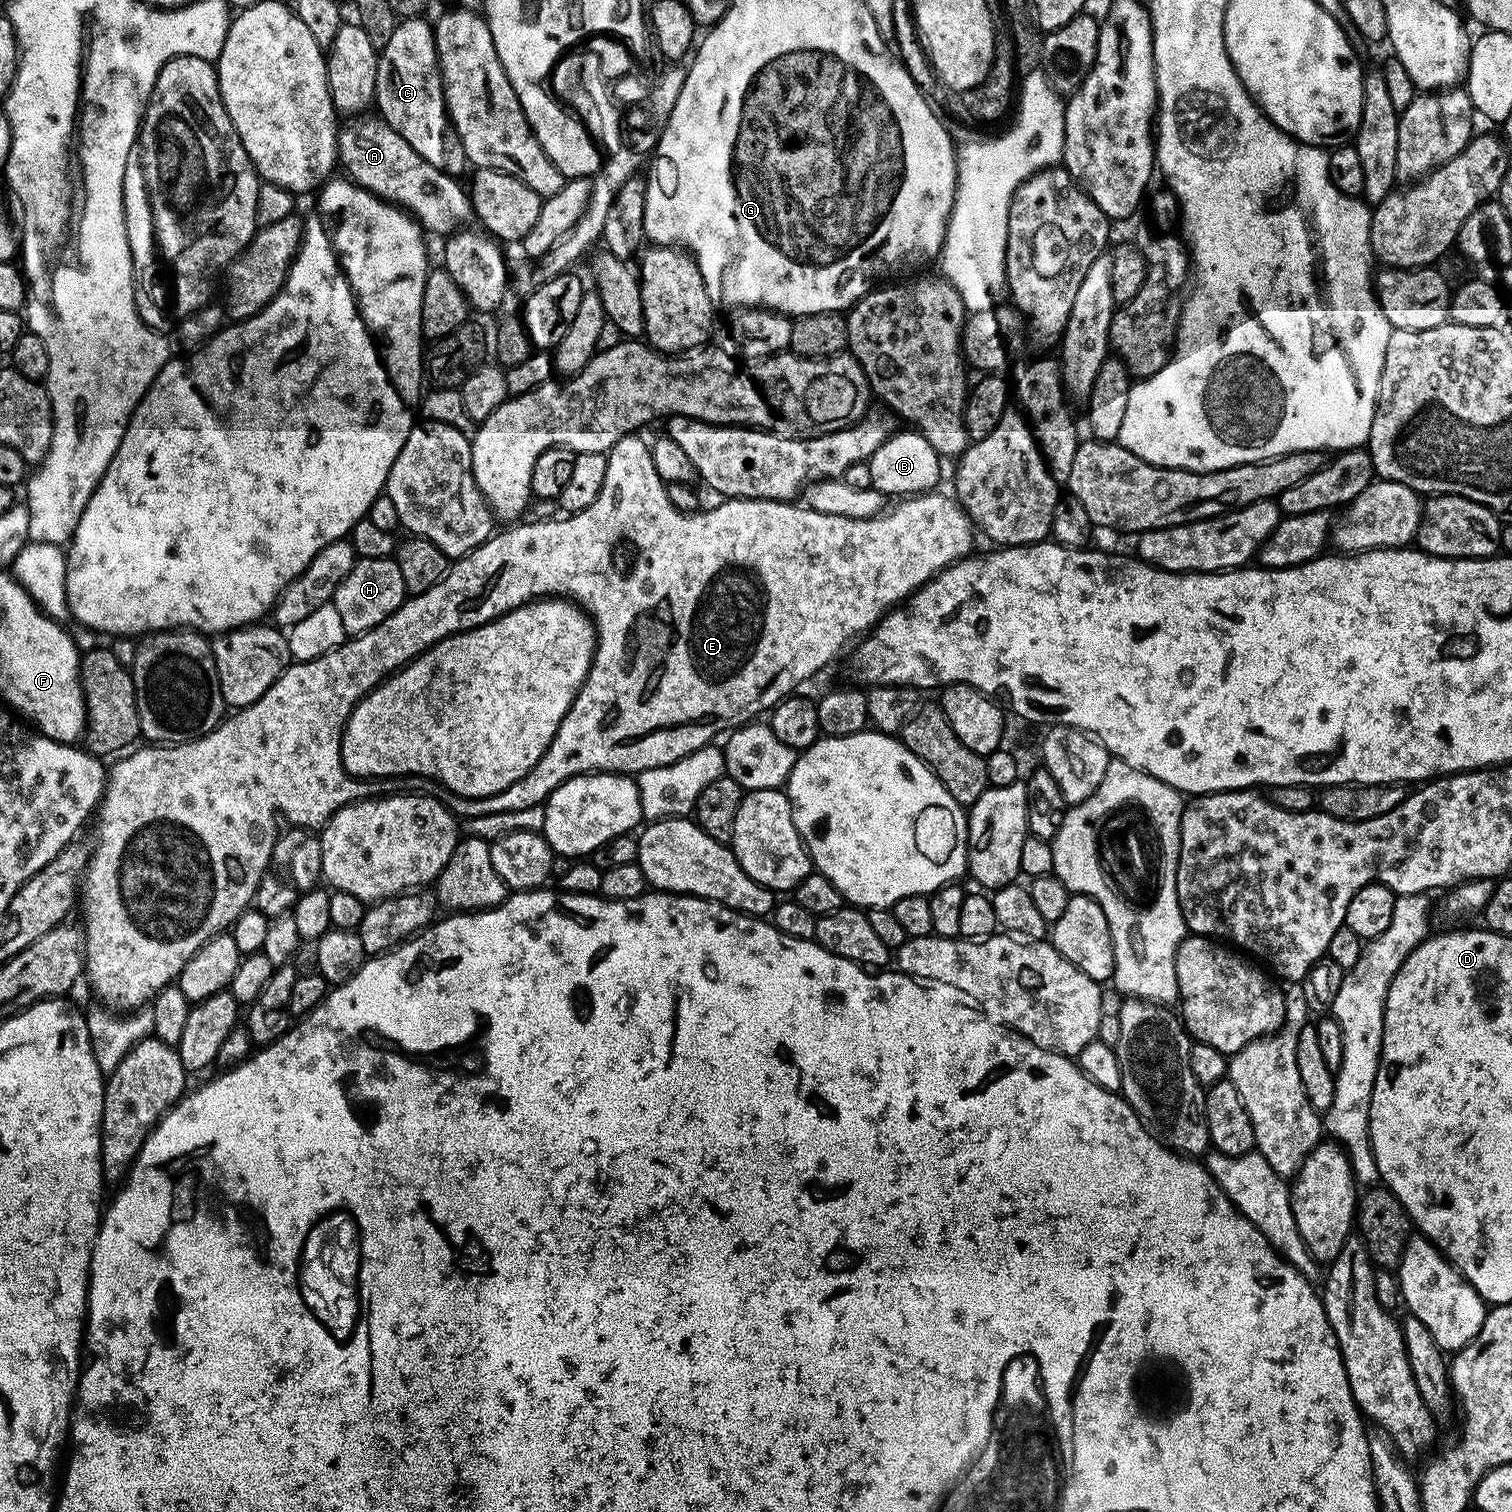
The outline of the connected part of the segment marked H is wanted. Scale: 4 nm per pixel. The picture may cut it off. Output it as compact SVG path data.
M395 558L357 559L354 570L342 578L338 590L334 590L331 603L342 617L342 626L349 637L360 636L378 626L390 614L394 614L406 599L402 573Z

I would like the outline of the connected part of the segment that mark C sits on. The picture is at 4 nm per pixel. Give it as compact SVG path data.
M424 18L401 19L394 34L390 34L390 42L386 42L386 46L379 53L376 65L378 74L375 107L380 108L379 115L395 132L402 134L402 138L406 138L406 142L410 142L410 146L414 146L414 150L418 150L418 154L422 154L422 158L430 162L430 166L438 166L438 170L459 177L460 171L469 167L469 162L462 150L462 142L456 137L456 129L450 123L448 107L444 104L444 87L440 84L440 64L436 61L436 35L433 25L429 21L427 24Z

